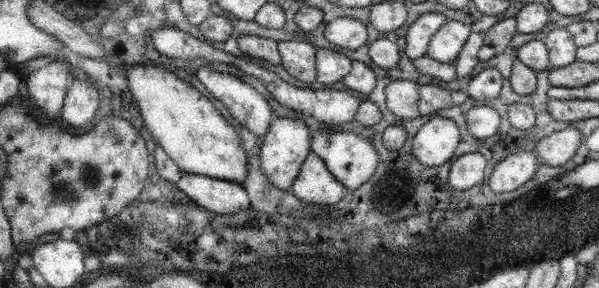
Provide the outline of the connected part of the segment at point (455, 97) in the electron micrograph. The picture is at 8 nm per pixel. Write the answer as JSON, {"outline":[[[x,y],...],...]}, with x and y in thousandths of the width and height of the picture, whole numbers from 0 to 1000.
{"outline":[[[708,295],[699,302],[699,389],[713,403],[730,382],[756,375],[771,365],[785,337],[776,316],[746,316],[726,295]]]}

